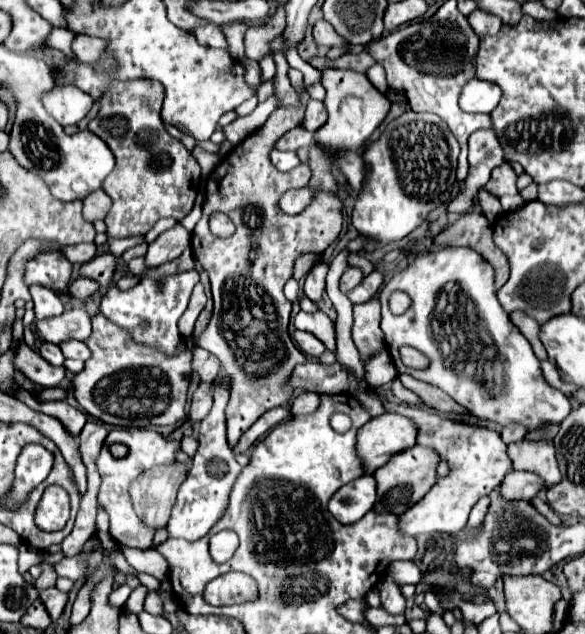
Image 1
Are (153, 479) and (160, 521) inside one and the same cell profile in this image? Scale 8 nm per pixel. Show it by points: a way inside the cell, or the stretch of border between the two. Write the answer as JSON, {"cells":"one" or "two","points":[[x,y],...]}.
{"cells":"one","points":[[160,500]]}

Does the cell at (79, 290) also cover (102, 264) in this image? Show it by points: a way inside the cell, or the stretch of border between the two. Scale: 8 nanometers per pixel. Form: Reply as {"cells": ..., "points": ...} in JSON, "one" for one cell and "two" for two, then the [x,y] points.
{"cells":"two","points":[[76,275],[85,276],[86,278],[91,278],[95,281],[98,281],[102,285],[101,291]]}

